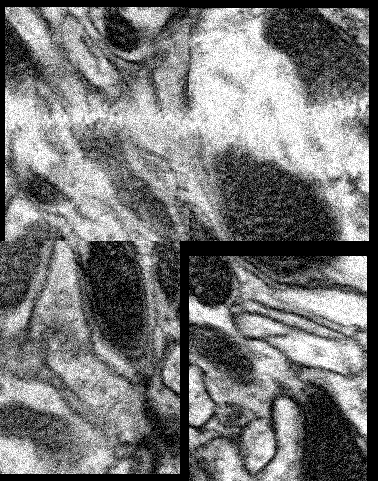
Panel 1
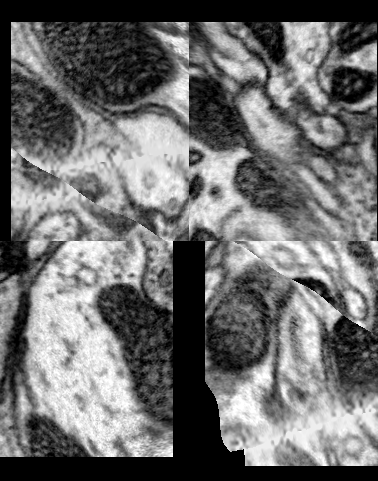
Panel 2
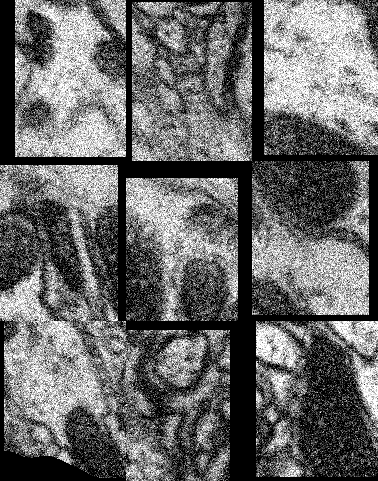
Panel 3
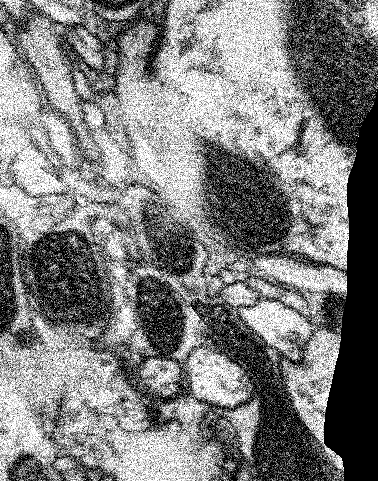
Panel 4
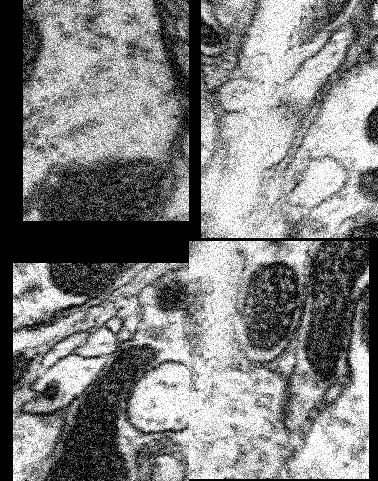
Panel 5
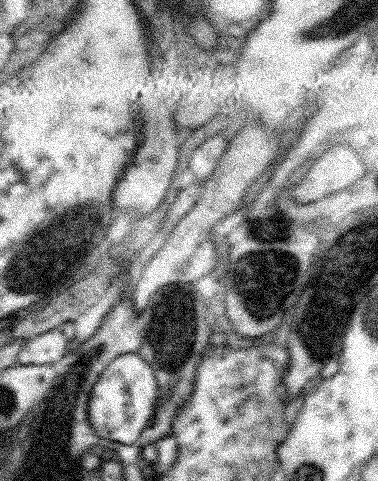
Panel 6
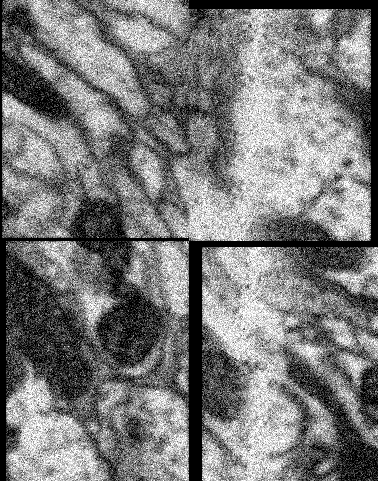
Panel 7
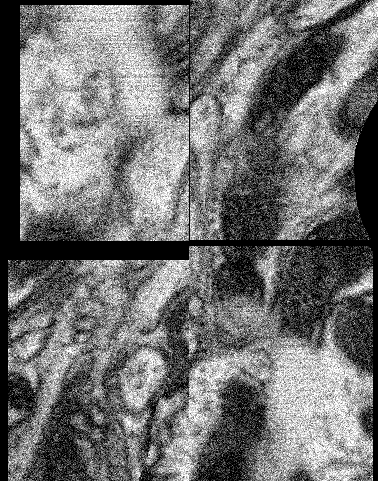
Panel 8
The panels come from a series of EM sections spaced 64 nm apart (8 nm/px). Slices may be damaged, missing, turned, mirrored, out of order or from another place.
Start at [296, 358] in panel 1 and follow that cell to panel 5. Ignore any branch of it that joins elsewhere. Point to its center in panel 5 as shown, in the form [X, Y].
[66, 379]

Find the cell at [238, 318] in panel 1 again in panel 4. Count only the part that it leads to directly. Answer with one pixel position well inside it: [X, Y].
[237, 295]

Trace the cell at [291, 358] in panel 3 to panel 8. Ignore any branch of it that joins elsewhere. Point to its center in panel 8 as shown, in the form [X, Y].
[140, 378]

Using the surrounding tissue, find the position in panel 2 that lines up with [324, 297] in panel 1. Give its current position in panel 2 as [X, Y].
[141, 120]

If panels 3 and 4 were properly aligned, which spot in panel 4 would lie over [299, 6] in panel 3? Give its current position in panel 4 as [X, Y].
[200, 19]

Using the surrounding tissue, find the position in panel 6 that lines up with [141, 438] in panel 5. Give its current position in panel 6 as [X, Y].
[97, 445]

